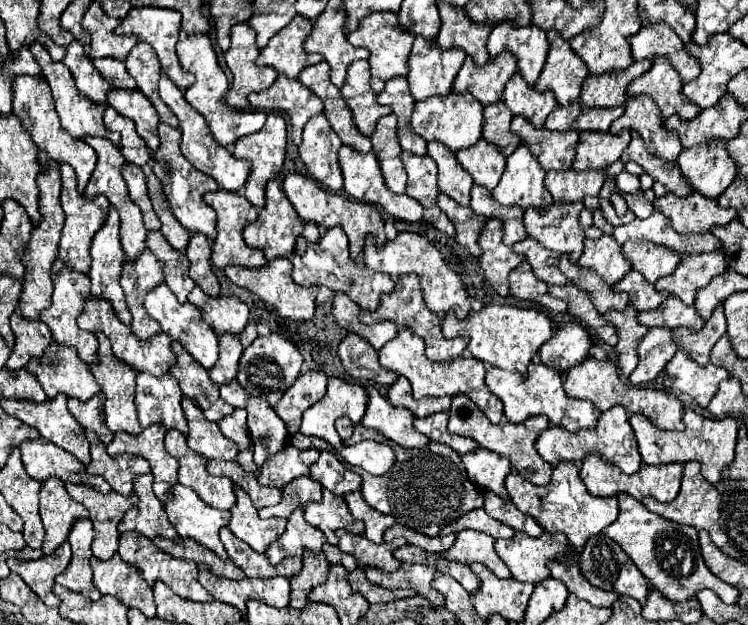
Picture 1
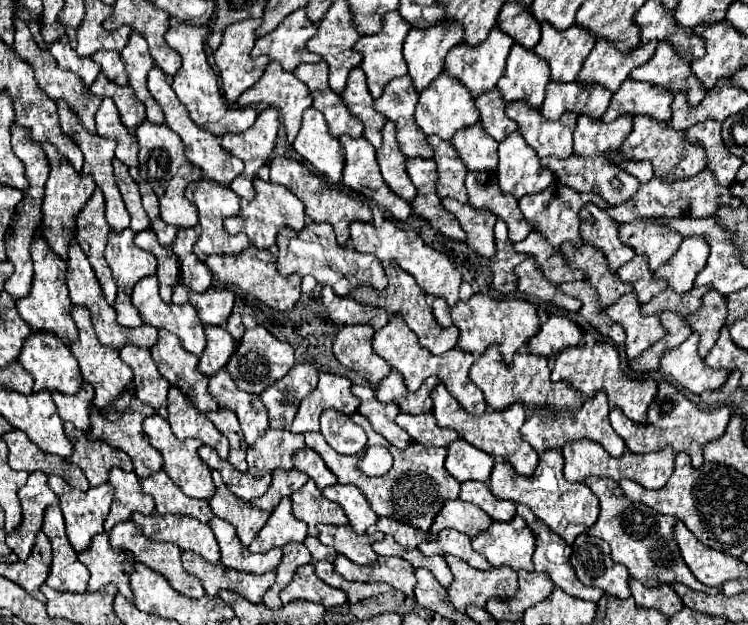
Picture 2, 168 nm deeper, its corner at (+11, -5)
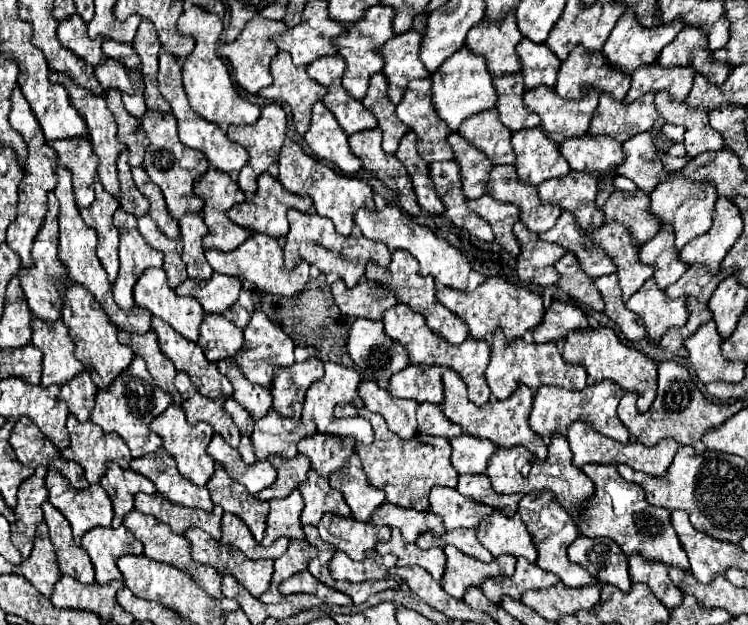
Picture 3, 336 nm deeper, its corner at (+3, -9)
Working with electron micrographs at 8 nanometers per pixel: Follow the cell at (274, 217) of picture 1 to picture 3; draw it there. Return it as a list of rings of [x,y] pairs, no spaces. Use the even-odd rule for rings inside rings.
[[[262,173],[258,177],[258,189],[252,197],[252,201],[244,201],[236,207],[232,207],[228,211],[228,217],[242,227],[248,227],[250,231],[258,231],[258,233],[266,233],[272,237],[286,237],[288,233],[288,219],[286,219],[286,211],[288,207],[294,207],[298,211],[308,211],[312,205],[312,199],[308,199],[308,195],[292,195],[290,191],[286,191],[282,187],[282,183],[278,179],[274,179],[268,173]]]

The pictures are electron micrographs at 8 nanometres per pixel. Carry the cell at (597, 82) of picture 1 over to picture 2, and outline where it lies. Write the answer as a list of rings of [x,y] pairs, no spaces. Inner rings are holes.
[[[604,41],[604,43],[596,43],[594,49],[590,51],[588,59],[584,61],[584,69],[580,71],[580,75],[576,77],[576,81],[580,85],[602,85],[608,91],[616,93],[620,89],[620,85],[628,79],[630,71],[634,67],[644,65],[656,49],[656,41],[654,43],[646,43],[638,49],[634,49],[628,55],[622,55],[612,43]]]

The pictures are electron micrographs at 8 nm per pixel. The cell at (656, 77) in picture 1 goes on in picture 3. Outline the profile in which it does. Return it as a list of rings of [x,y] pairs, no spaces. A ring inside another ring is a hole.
[[[684,27],[680,35],[664,47],[658,63],[662,67],[692,65],[698,73],[708,77],[710,83],[722,85],[732,71],[722,63],[712,63],[708,55],[712,55],[712,51],[708,51],[708,39],[704,39],[704,33],[696,31],[696,27]]]

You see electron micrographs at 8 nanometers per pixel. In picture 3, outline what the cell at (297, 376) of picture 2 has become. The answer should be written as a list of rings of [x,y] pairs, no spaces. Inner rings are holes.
[[[310,357],[302,363],[294,363],[292,367],[276,367],[276,375],[272,377],[272,397],[274,407],[282,417],[300,419],[304,393],[310,383],[318,381],[324,375],[324,363],[316,357]]]

